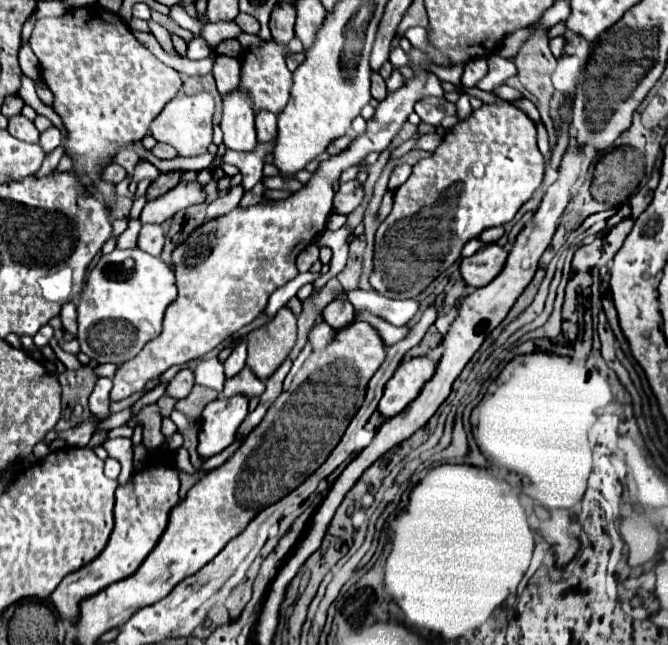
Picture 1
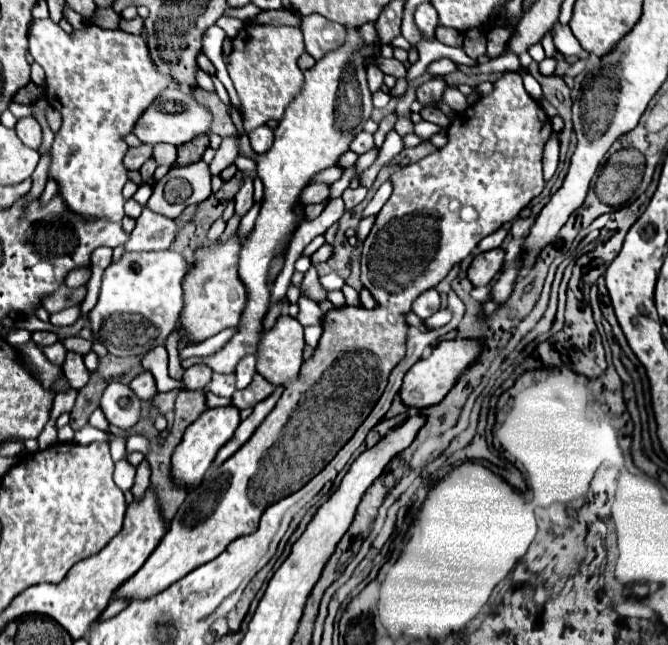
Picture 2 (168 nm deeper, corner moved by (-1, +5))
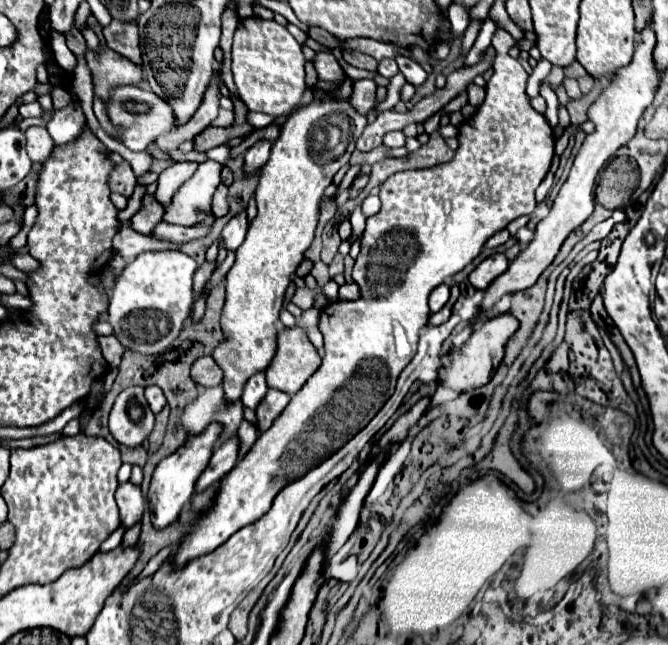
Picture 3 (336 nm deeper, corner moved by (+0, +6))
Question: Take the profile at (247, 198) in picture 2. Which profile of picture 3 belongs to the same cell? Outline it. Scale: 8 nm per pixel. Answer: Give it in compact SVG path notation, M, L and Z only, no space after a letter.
M240 212L236 218L232 218L226 224L218 244L224 246L230 252L236 252L240 248L240 244L244 242L244 238L246 238L246 230L248 230L248 218L246 218L246 212Z

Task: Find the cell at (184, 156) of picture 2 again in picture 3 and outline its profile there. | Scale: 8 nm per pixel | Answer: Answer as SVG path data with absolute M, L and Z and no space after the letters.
M204 130L194 138L194 150L196 152L206 152L214 146L222 146L230 140L228 130Z

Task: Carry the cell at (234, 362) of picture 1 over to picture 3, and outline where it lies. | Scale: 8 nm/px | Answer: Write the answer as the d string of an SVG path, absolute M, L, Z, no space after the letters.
M258 372L244 386L242 404L250 410L256 410L258 402L262 402L262 396L266 396L266 392L268 392L268 384L266 384L266 378L264 378L264 372Z

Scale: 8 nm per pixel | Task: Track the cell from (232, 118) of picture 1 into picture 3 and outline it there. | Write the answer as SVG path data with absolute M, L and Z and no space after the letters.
M218 162L198 164L194 176L178 188L170 204L164 208L162 220L180 226L196 226L204 222L212 212L212 196L220 186L220 170L222 164Z

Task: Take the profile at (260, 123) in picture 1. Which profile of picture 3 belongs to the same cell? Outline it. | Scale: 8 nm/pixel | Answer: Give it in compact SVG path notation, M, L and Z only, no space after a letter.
M260 140L256 142L252 148L248 148L248 152L244 154L244 176L254 176L262 164L266 164L266 160L270 158L270 142L268 140Z

